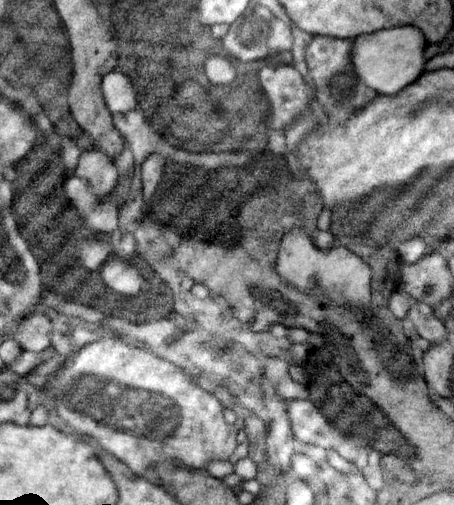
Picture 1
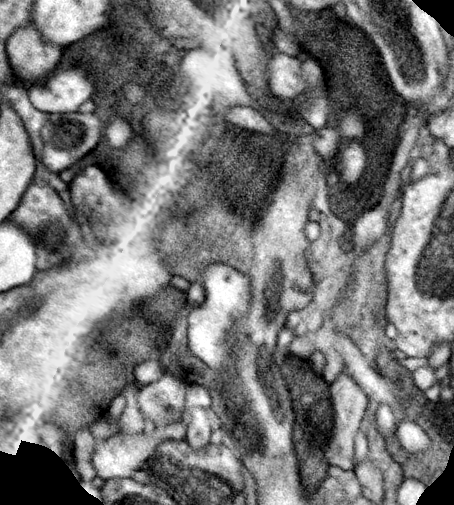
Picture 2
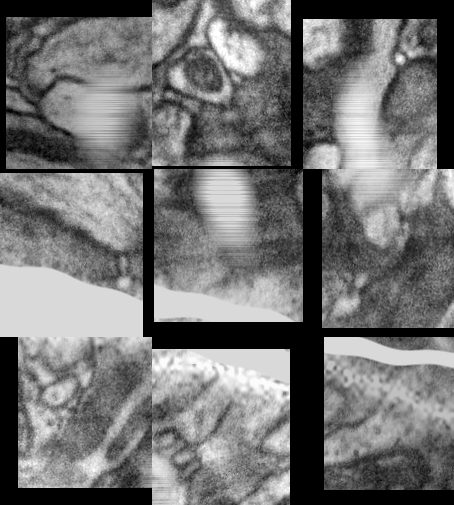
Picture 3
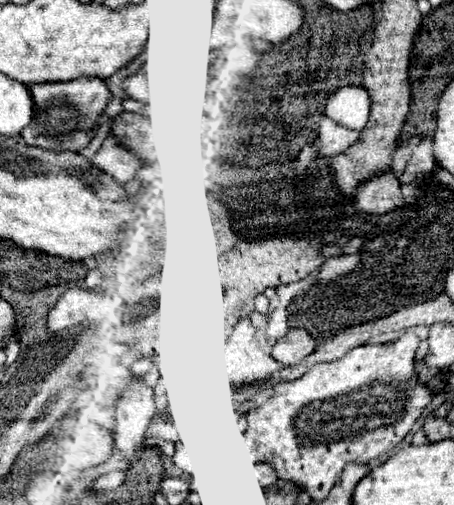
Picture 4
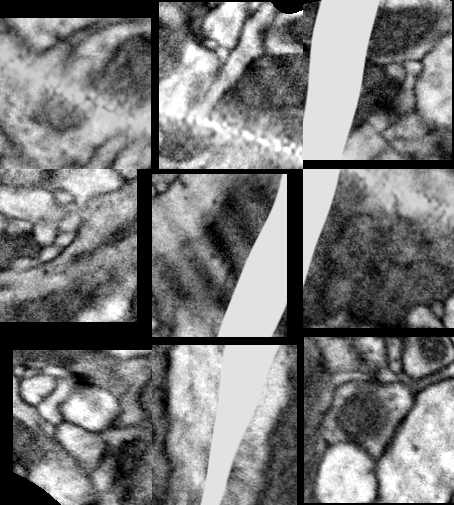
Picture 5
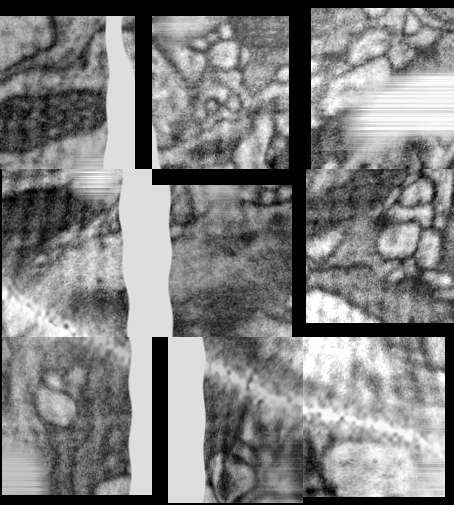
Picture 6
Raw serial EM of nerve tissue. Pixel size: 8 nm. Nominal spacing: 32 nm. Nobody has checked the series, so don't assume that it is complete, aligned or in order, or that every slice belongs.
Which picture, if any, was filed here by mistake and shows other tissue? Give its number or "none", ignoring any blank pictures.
none

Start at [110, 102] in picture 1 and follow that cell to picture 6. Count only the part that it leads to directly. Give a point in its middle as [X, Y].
[58, 409]

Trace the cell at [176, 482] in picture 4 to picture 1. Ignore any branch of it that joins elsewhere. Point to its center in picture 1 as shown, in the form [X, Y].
[245, 468]

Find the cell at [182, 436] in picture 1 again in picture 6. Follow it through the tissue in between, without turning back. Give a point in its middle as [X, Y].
[39, 125]

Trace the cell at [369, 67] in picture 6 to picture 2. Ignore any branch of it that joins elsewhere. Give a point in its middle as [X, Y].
[351, 404]

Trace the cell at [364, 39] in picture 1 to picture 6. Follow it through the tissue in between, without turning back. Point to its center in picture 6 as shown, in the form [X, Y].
[377, 474]

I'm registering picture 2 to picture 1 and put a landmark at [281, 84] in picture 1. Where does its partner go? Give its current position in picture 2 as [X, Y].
[90, 189]

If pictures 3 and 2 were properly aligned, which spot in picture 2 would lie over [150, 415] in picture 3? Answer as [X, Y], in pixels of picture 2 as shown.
[270, 366]

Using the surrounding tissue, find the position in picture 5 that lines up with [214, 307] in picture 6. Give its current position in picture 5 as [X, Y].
[190, 264]

